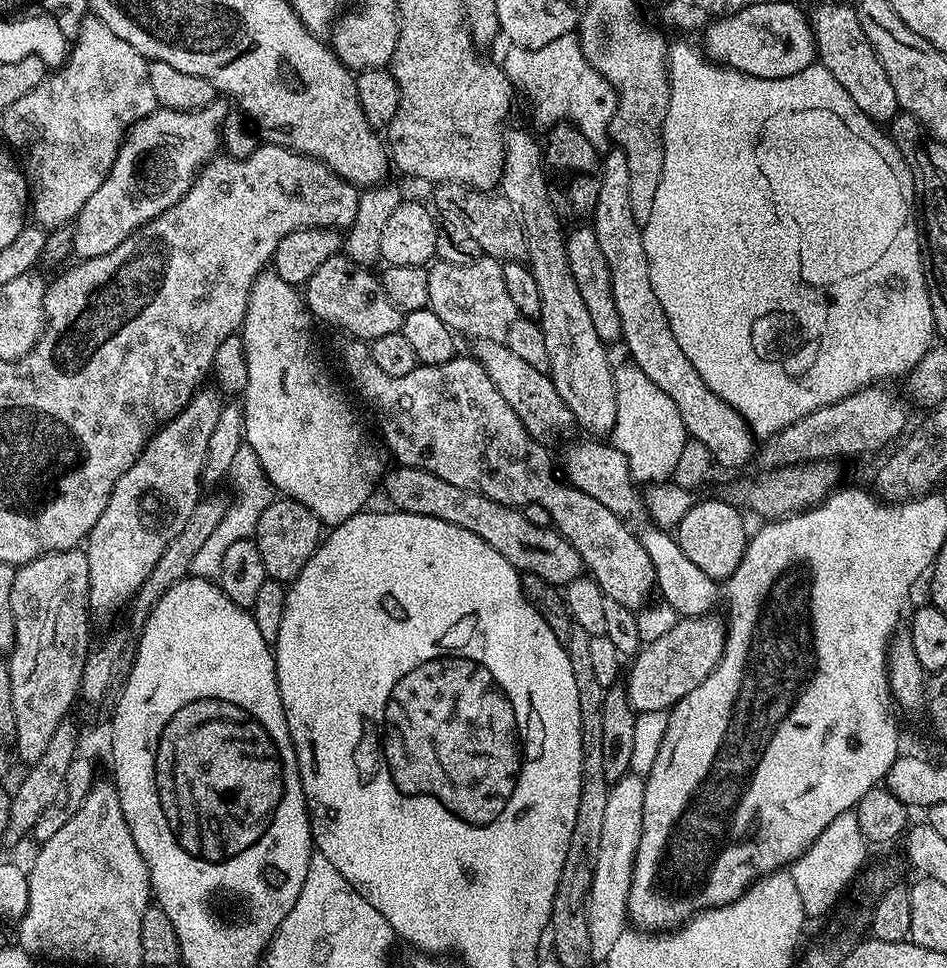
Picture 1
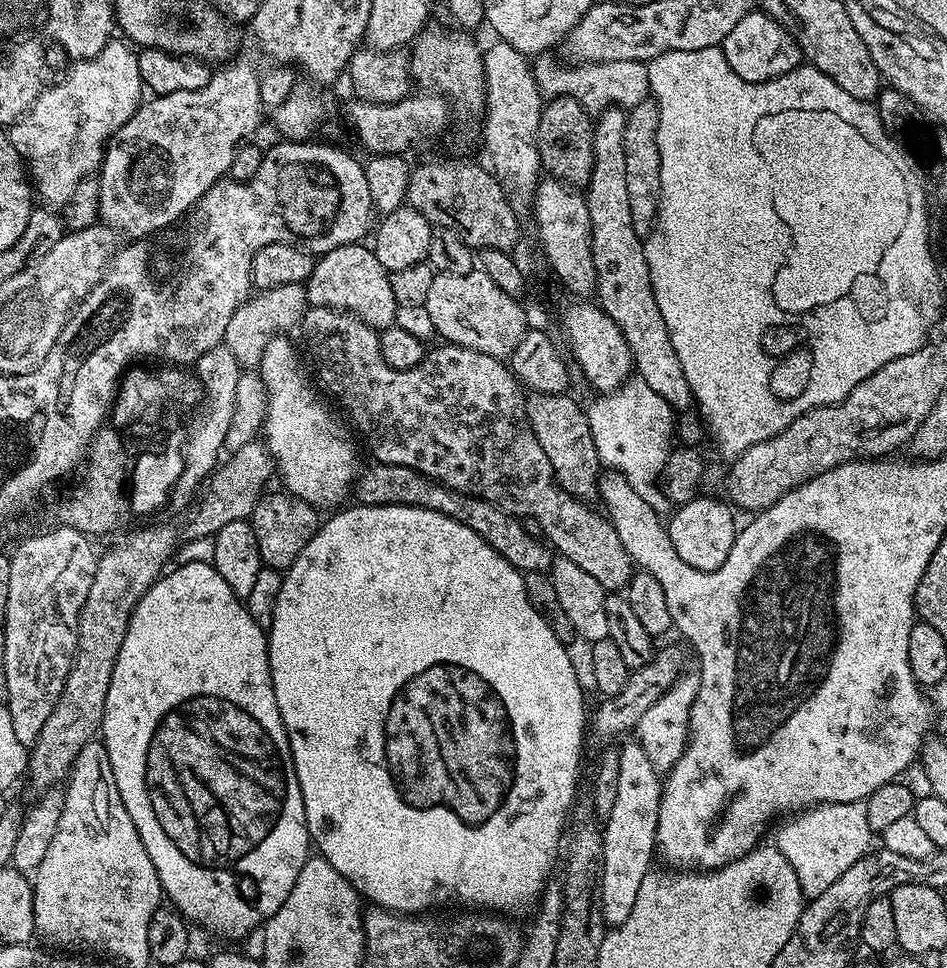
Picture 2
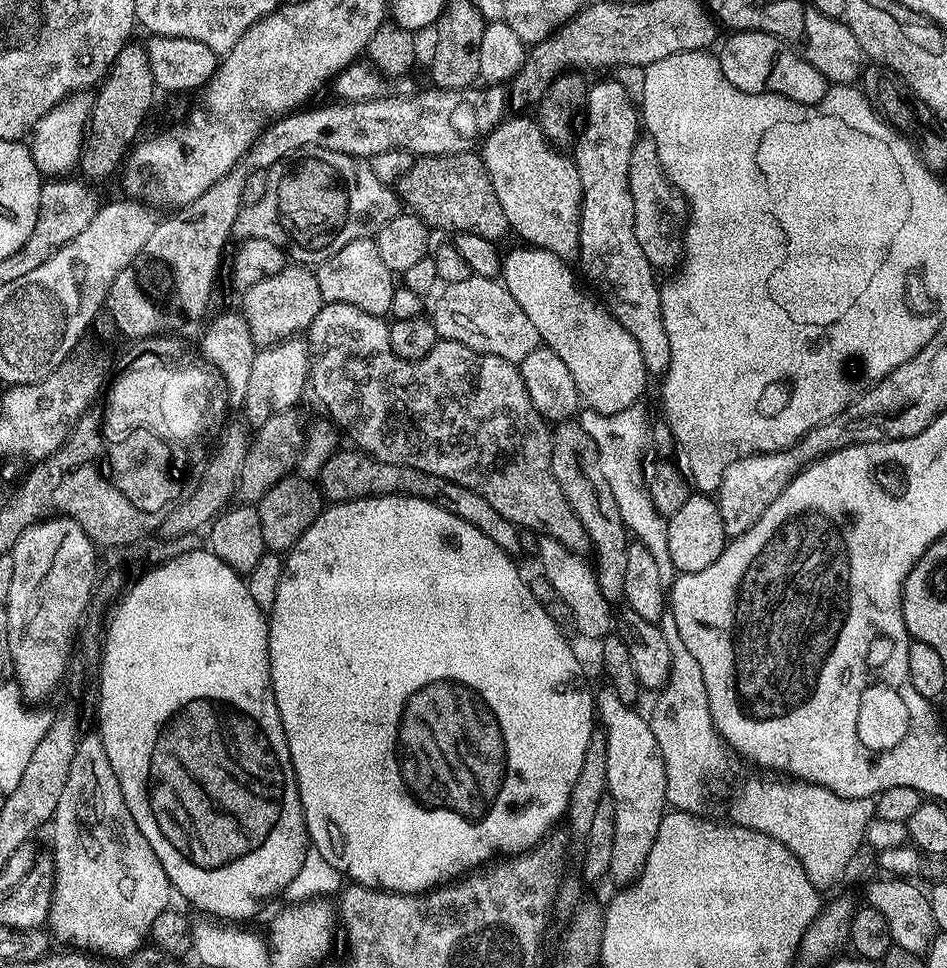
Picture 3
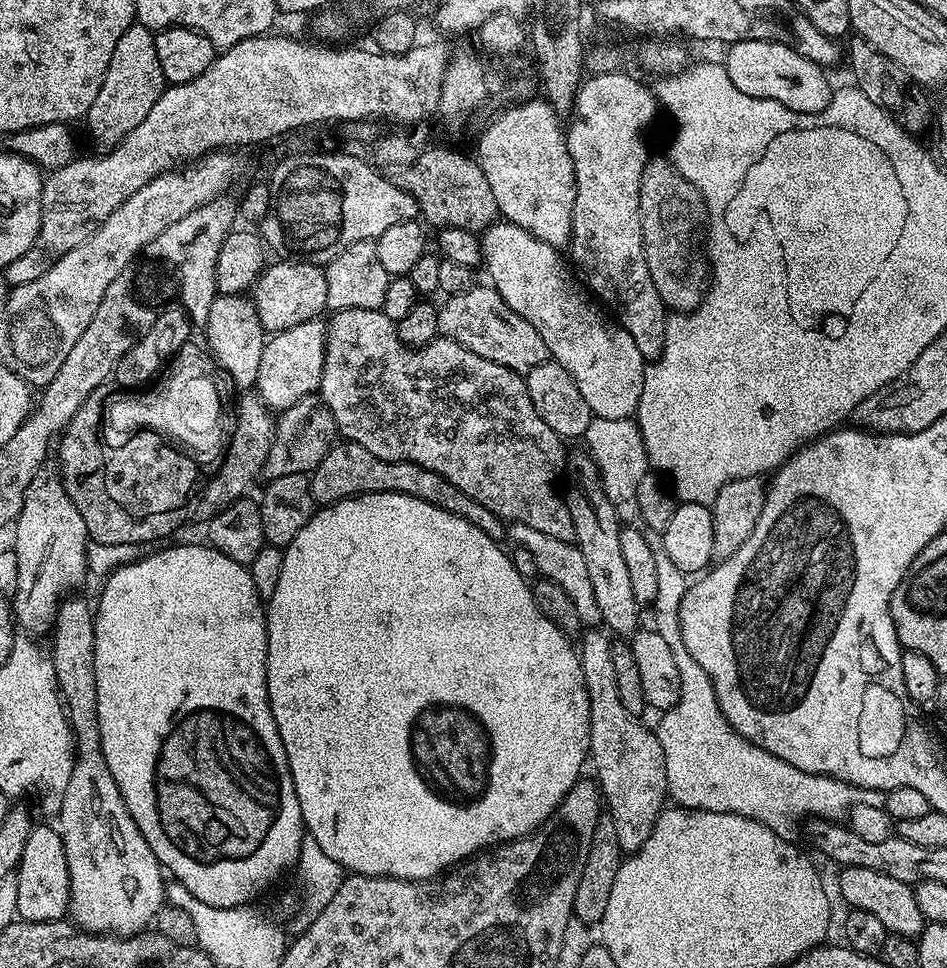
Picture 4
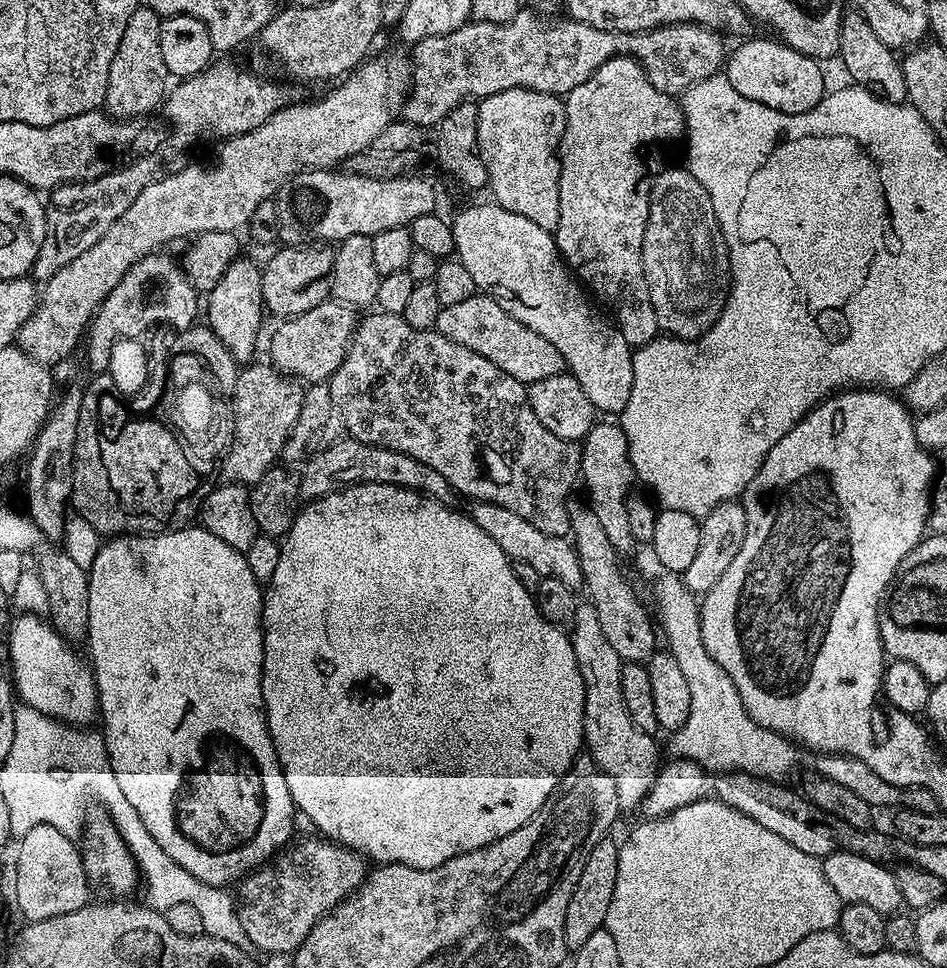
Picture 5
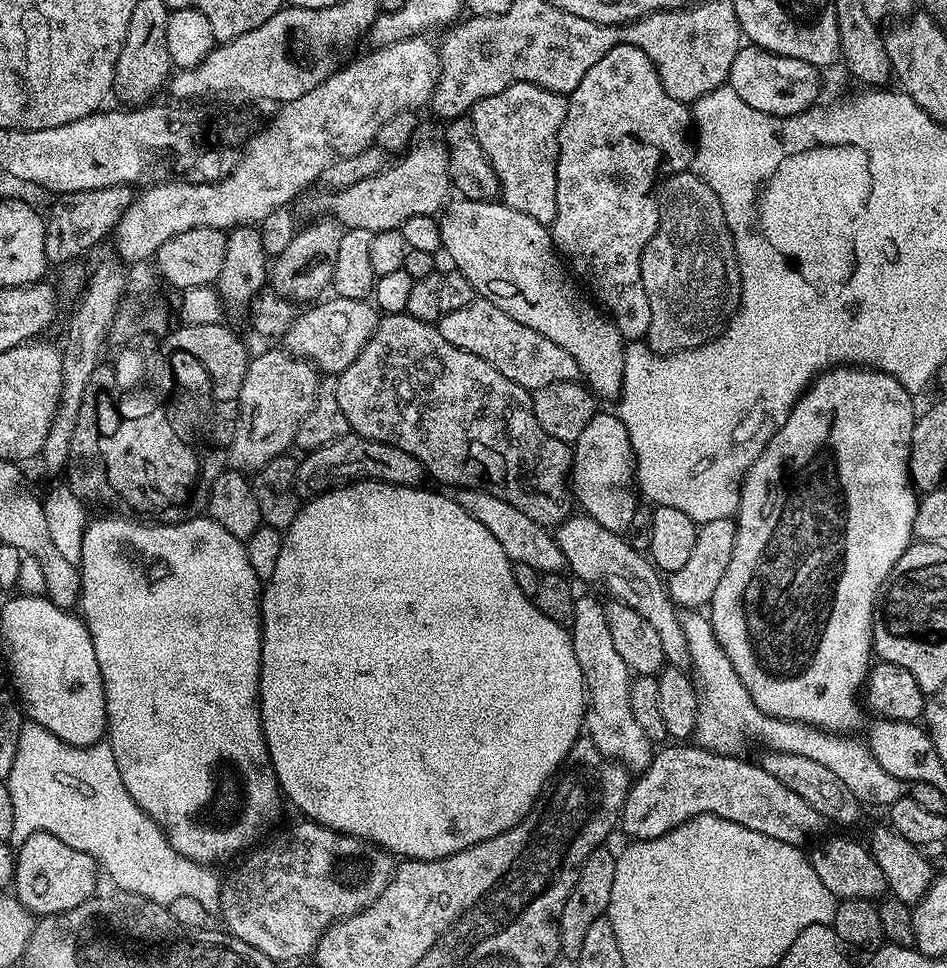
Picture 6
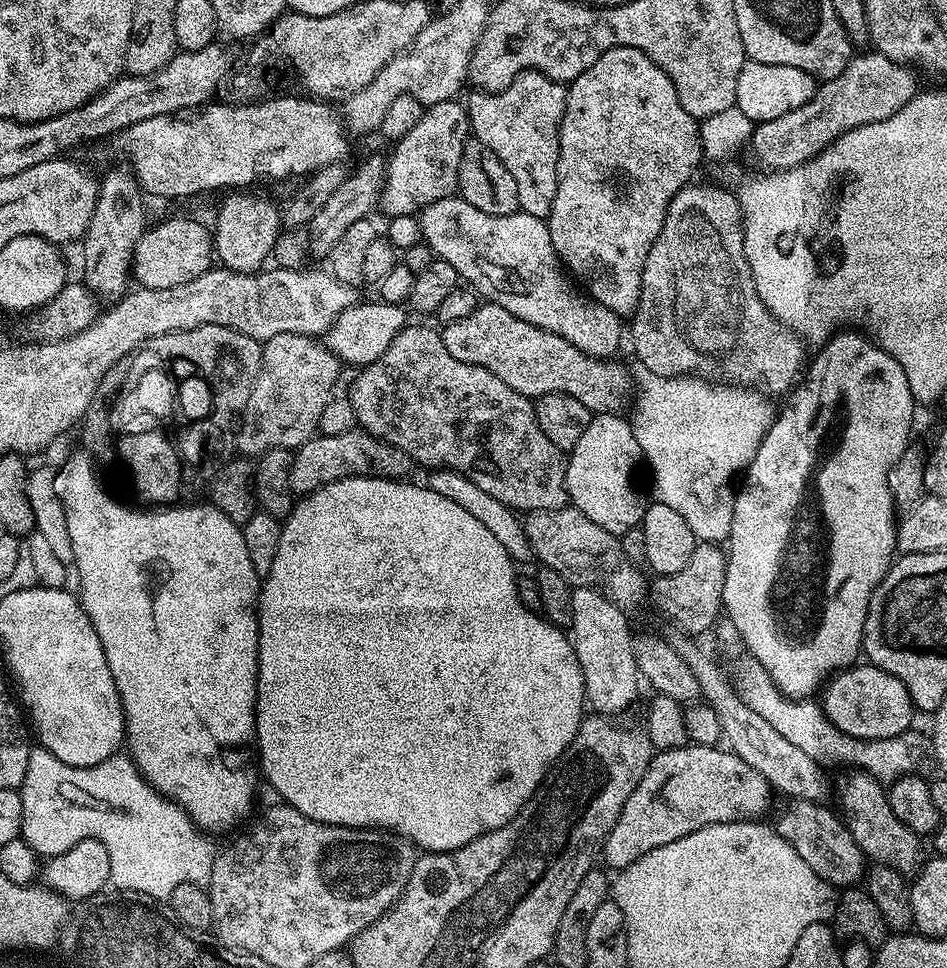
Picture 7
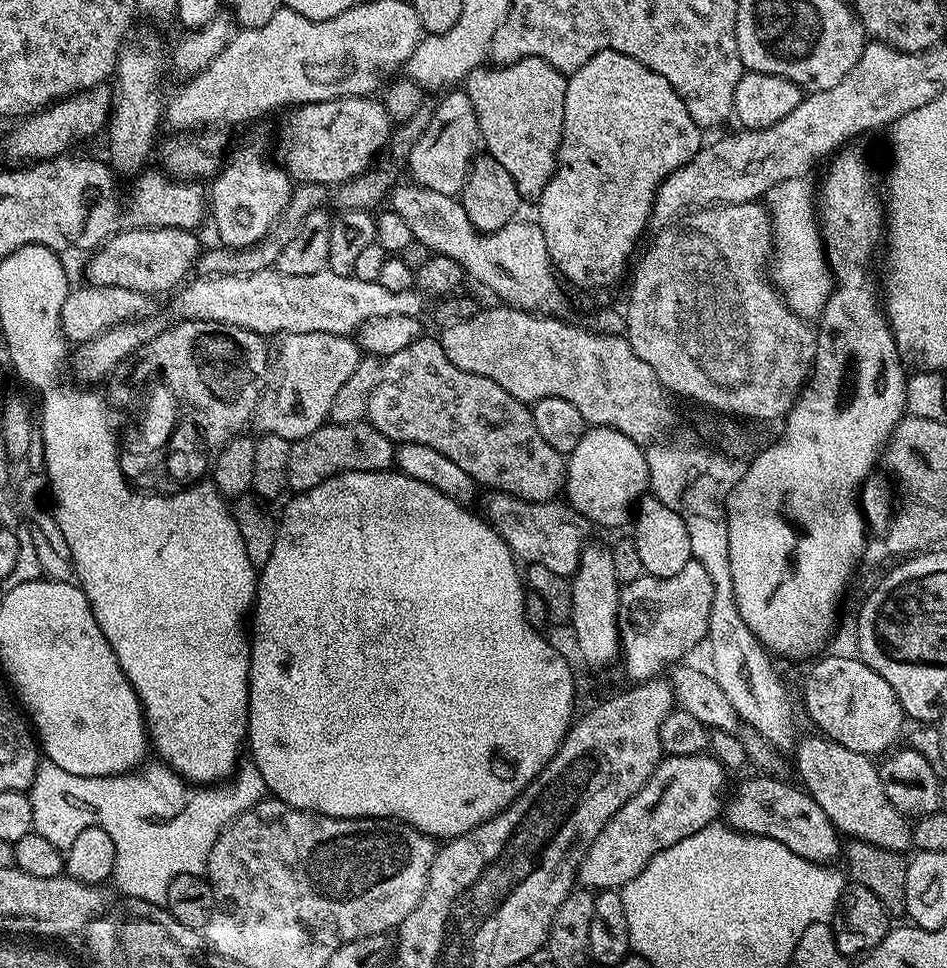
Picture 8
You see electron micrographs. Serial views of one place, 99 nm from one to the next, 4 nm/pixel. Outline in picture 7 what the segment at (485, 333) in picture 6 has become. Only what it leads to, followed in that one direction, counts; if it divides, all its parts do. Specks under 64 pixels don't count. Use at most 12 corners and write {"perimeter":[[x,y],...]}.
{"perimeter":[[481,303],[443,325],[446,350],[529,398],[561,392],[620,414],[619,359]]}

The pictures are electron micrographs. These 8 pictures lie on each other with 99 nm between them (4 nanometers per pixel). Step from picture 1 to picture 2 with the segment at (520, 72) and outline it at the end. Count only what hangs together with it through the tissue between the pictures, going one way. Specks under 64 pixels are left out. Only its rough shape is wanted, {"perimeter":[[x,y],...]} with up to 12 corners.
{"perimeter":[[533,61],[543,97],[591,114],[649,99],[647,63]]}

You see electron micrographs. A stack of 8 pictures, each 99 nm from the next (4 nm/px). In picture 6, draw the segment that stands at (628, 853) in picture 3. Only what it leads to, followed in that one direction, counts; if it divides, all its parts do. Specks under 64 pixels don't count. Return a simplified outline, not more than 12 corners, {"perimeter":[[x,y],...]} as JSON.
{"perimeter":[[577,595],[570,629],[586,736],[639,774],[654,755],[605,605]]}

